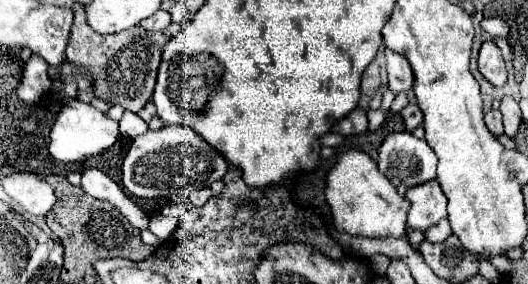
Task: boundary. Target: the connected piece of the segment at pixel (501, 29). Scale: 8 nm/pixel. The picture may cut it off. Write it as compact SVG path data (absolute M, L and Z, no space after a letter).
M495 17L495 19L483 19L481 21L481 27L491 35L491 37L501 37L501 39L507 39L509 37L509 27L503 19Z

